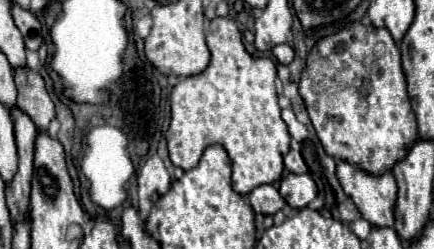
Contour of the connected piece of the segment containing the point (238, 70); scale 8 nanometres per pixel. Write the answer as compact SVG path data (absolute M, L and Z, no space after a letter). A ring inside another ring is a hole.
M215 16L209 24L207 46L211 50L209 66L195 76L181 78L171 92L171 124L167 132L167 148L169 158L175 166L183 170L191 170L201 160L201 150L211 144L221 144L231 162L233 162L233 190L247 196L255 186L273 184L283 174L283 156L289 152L289 130L281 118L281 108L277 102L275 78L277 68L265 56L251 56L241 40L241 32L237 30L235 20Z

